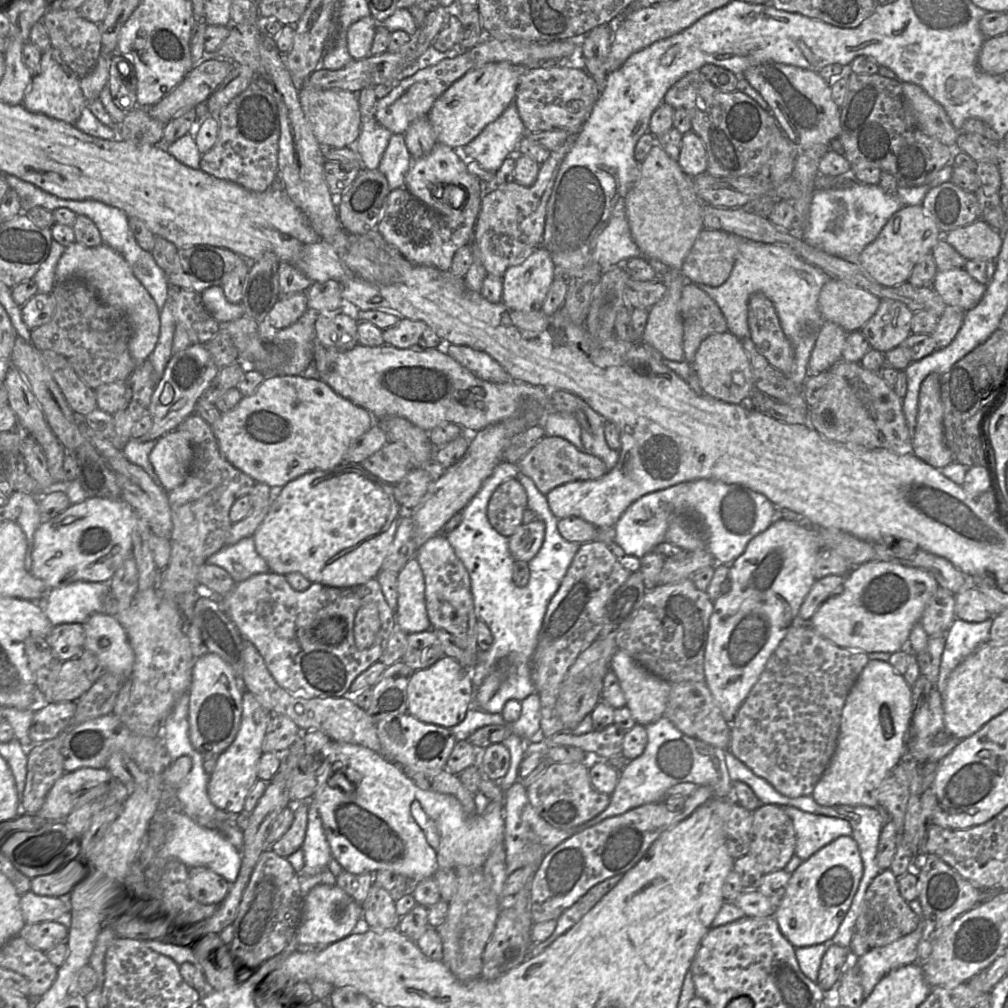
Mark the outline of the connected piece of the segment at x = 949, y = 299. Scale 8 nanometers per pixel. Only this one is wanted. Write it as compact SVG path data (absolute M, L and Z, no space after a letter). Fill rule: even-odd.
M963 268L937 271L932 288L947 306L957 306L964 311L974 308L986 291L986 285L976 281Z

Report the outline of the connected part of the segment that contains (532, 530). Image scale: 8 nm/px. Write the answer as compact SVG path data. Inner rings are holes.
M540 519L522 523L508 540L509 550L515 559L529 562L540 550L545 536L545 524Z

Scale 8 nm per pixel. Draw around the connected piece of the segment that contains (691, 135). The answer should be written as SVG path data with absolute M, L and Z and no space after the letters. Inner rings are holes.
M693 131L683 135L678 163L691 178L706 173L708 156L702 139Z

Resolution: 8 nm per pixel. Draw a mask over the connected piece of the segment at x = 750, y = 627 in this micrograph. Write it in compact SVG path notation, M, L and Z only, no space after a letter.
M777 519L765 531L753 537L744 552L731 563L727 591L713 603L704 656L705 682L729 724L757 682L769 657L790 627L799 621L801 604L816 581L813 565L819 550L816 537L808 526Z

